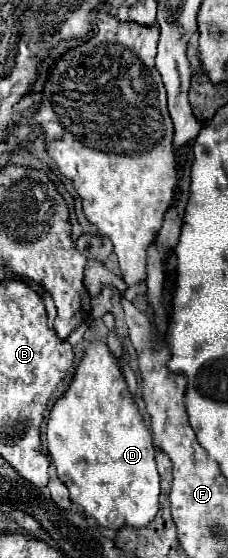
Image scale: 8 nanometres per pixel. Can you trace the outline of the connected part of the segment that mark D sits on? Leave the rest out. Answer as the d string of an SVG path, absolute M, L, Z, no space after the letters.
M91 342L73 372L67 392L55 402L47 426L47 450L55 462L57 476L71 492L71 502L89 518L105 528L147 526L159 508L159 474L155 468L155 448L151 432L145 426L137 404L117 366L117 358L105 342Z

